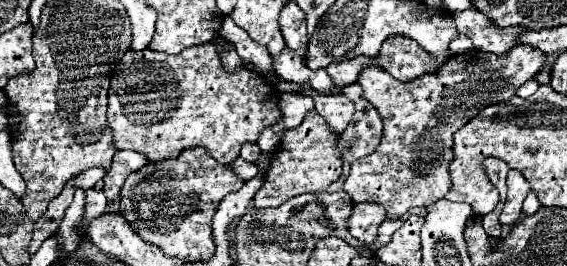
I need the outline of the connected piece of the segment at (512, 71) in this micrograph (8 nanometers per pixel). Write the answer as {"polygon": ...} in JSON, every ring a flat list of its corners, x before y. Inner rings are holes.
{"polygon":[[517,45,507,55,467,51,451,55,435,73,411,83,399,83,377,65,359,73,365,99,383,119,383,139,373,155,351,163,345,191,355,203,375,201,387,209,389,219,403,217,413,207,427,207,451,189,449,163,453,133,485,107,509,101,517,89,535,77,547,55,531,45]]}

